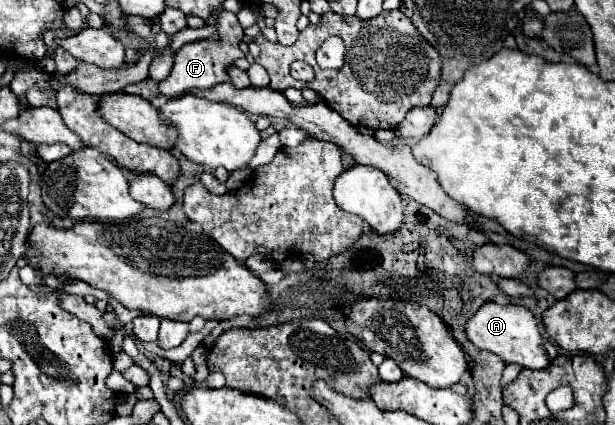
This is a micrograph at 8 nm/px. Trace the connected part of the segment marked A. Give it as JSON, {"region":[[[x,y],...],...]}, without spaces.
{"region":[[[487,301],[467,321],[465,335],[477,349],[491,351],[491,353],[499,355],[505,363],[517,363],[527,369],[545,369],[551,363],[543,349],[543,339],[541,339],[535,315],[523,305],[511,305],[511,303],[497,305],[495,301]]]}

